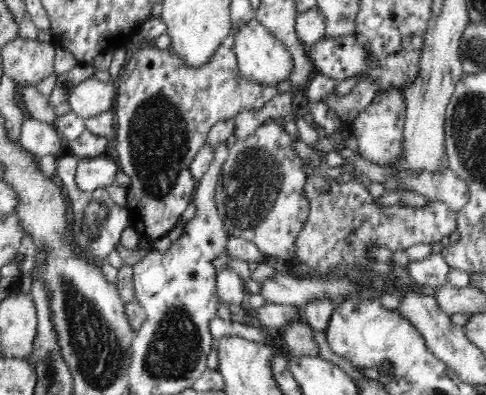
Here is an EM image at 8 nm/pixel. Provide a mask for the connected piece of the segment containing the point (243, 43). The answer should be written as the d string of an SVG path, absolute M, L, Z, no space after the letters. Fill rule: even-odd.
M253 17L236 30L232 30L230 39L232 50L236 53L239 72L246 80L263 84L263 86L275 86L291 75L294 66L291 52L281 40L278 40L261 22L257 21L257 18Z

